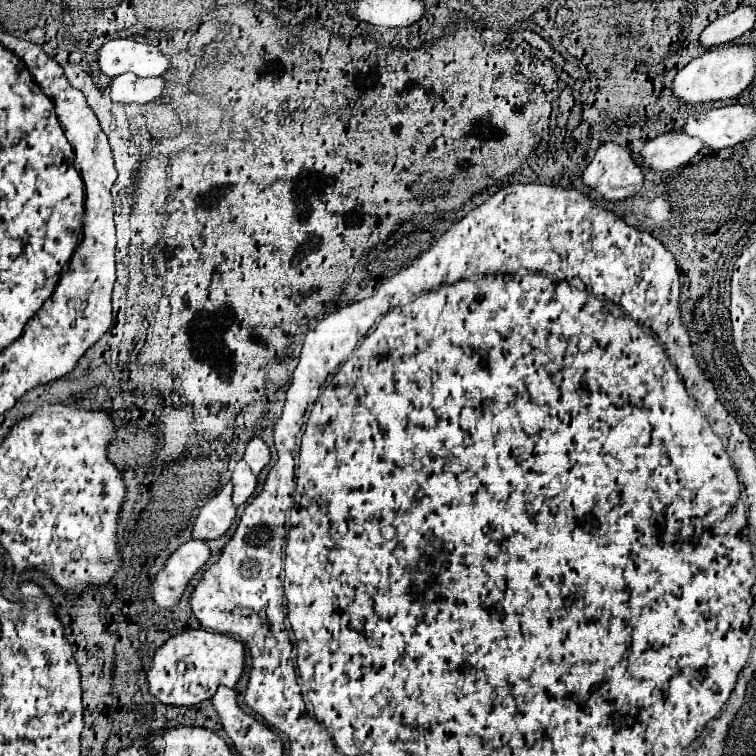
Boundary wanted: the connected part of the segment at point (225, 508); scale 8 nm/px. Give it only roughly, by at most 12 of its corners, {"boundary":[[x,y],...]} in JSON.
{"boundary":[[233,485],[201,507],[193,523],[195,539],[223,537],[235,523]]}

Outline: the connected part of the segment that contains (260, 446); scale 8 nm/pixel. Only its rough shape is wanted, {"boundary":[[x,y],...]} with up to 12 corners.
{"boundary":[[253,437],[243,461],[259,475],[269,465],[271,451]]}

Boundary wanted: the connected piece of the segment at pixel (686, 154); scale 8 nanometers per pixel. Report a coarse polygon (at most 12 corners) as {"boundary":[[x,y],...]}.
{"boundary":[[675,127],[645,145],[641,165],[677,169],[697,157],[701,141]]}

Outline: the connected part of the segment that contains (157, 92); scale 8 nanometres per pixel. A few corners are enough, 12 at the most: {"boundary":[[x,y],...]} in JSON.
{"boundary":[[123,73],[111,81],[111,99],[151,103],[165,89],[163,77]]}

